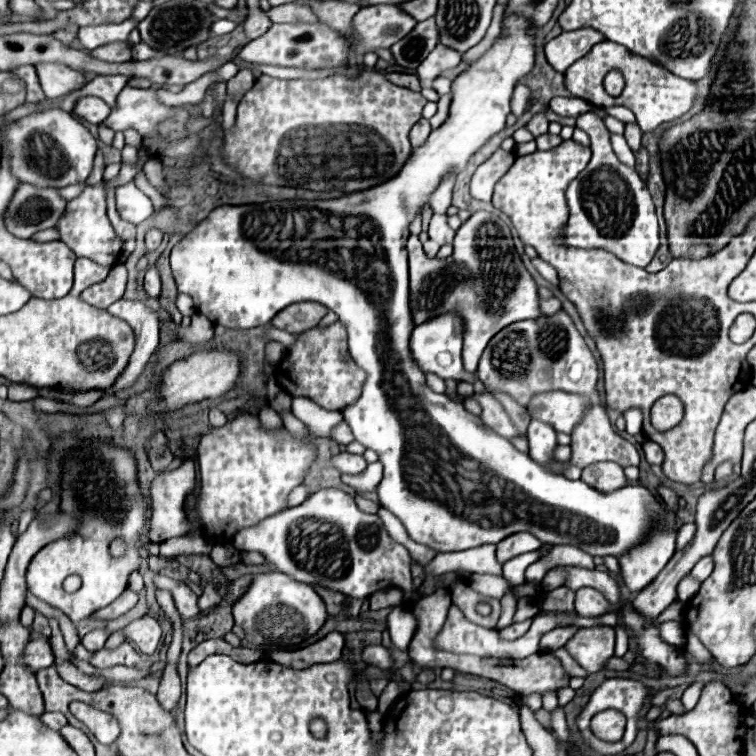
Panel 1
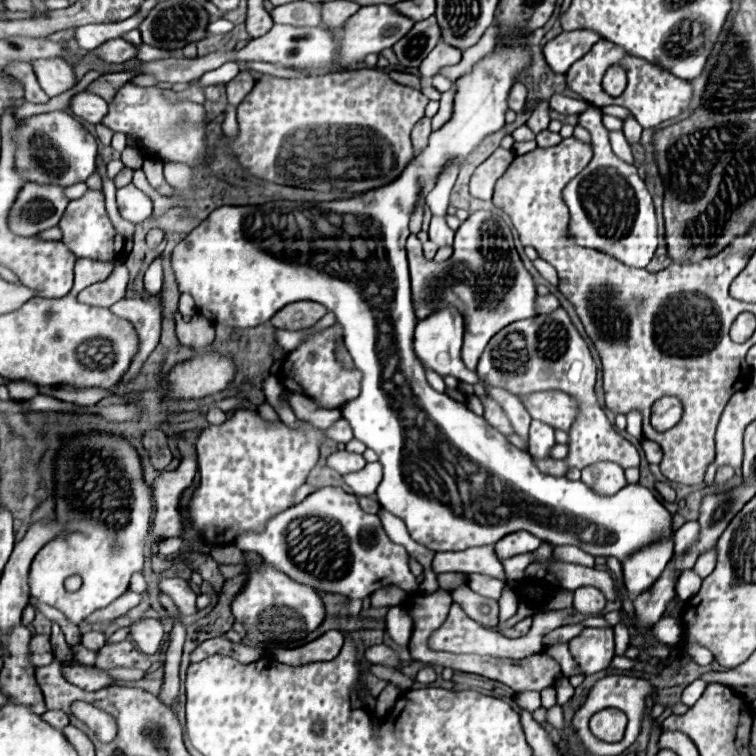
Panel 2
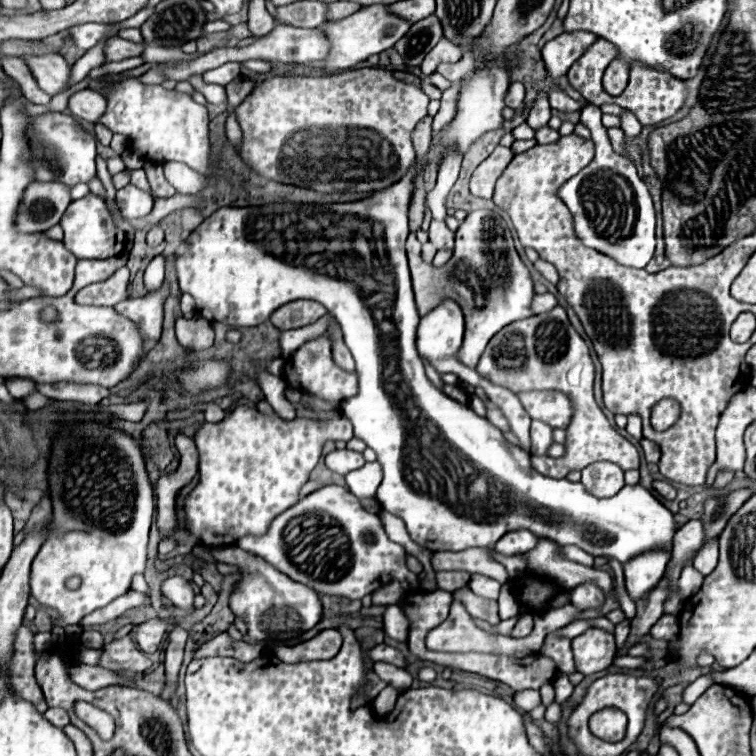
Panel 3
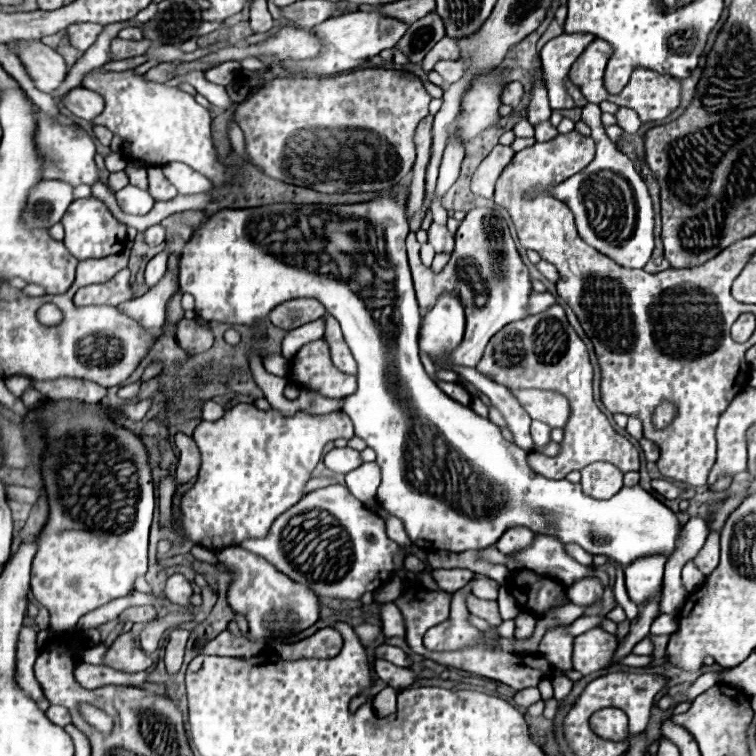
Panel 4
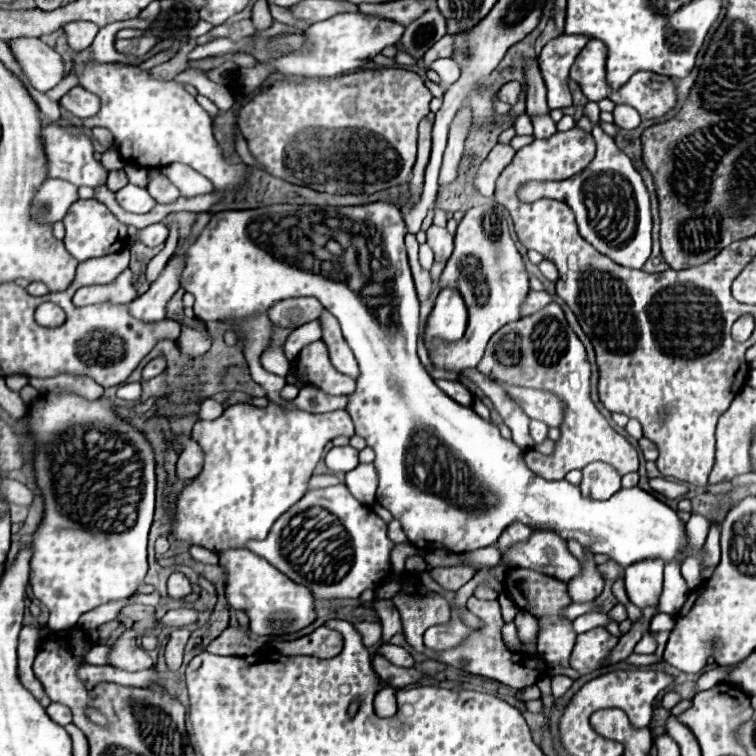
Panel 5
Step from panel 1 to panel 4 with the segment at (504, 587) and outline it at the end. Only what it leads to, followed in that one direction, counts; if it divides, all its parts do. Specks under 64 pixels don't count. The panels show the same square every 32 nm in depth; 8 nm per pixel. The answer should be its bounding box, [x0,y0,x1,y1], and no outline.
[472,574,500,600]

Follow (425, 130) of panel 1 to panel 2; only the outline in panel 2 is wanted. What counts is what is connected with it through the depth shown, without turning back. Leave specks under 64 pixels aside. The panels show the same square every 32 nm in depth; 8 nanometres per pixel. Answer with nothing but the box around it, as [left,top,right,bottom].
[412,118,432,150]

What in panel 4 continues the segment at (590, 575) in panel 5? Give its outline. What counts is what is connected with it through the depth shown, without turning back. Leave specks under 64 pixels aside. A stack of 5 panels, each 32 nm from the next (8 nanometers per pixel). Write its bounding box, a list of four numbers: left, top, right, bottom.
[568,578,602,606]

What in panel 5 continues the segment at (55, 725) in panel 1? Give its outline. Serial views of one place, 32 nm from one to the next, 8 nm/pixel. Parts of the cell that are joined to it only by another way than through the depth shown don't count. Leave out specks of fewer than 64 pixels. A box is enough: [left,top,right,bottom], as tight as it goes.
[46,704,72,726]

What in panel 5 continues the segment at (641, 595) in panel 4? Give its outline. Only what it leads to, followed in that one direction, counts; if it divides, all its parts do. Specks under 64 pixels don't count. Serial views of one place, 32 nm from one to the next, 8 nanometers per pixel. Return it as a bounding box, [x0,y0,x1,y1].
[626,560,664,608]

